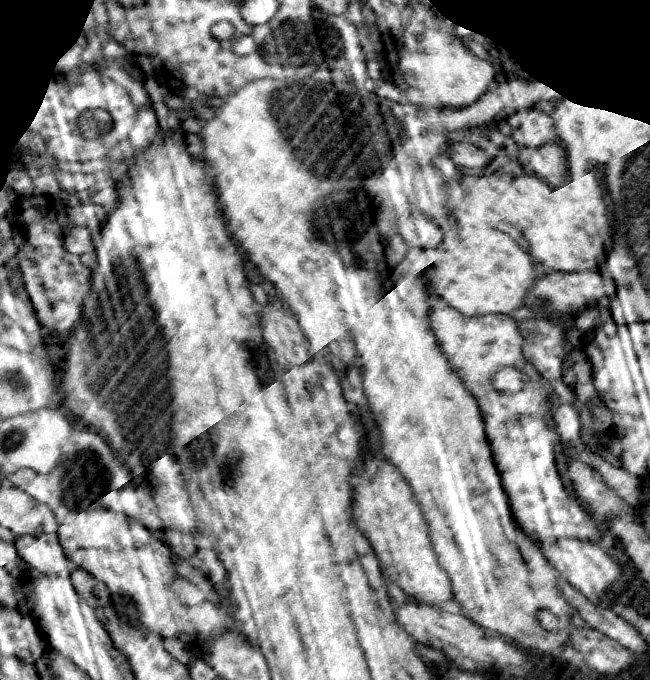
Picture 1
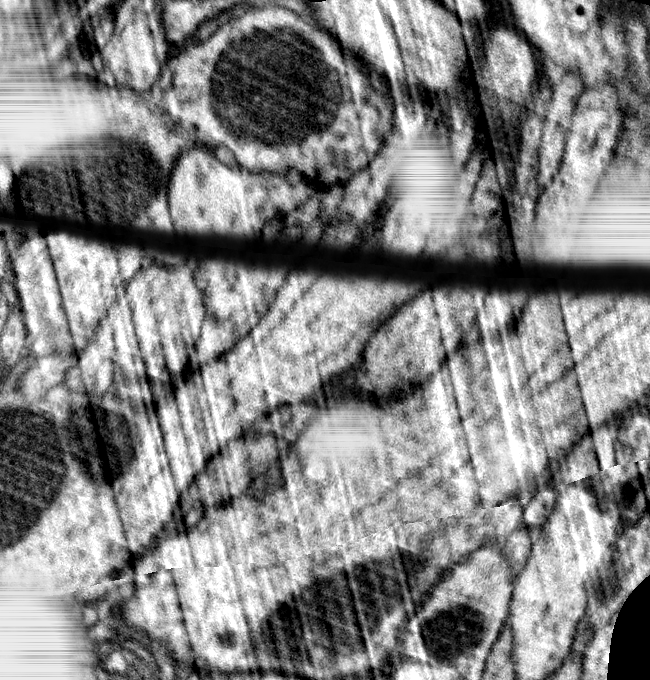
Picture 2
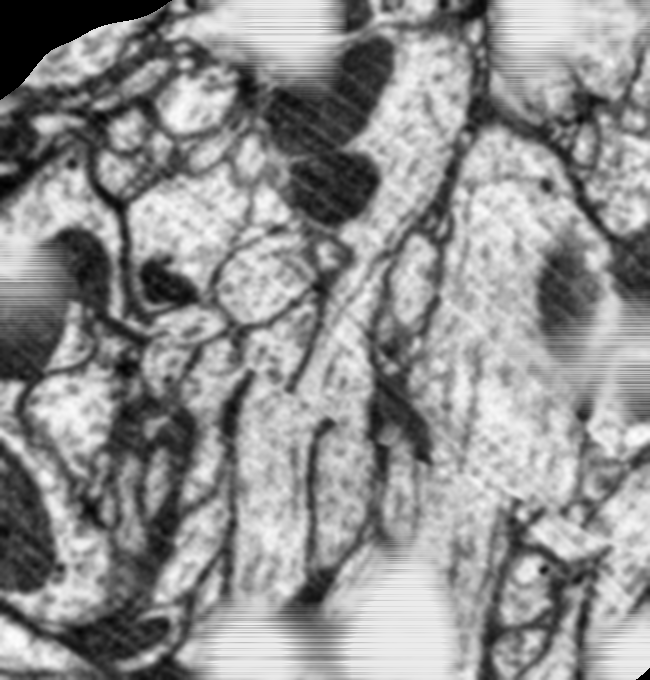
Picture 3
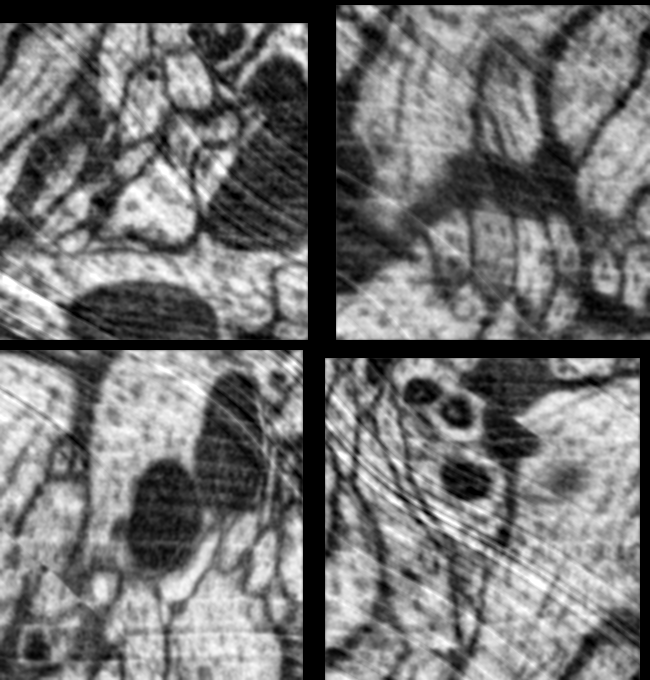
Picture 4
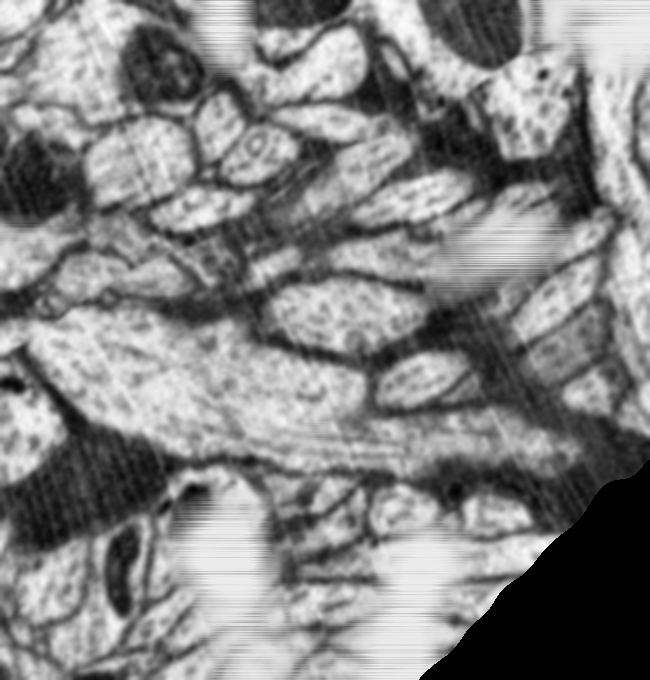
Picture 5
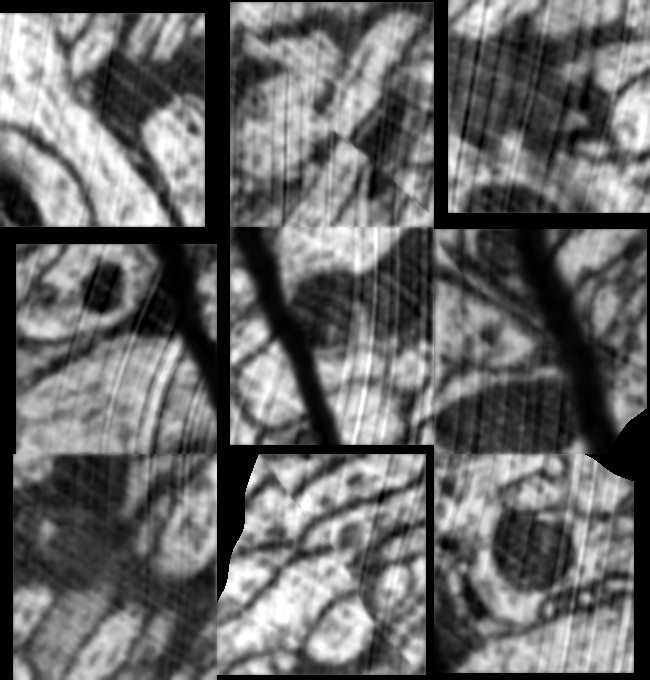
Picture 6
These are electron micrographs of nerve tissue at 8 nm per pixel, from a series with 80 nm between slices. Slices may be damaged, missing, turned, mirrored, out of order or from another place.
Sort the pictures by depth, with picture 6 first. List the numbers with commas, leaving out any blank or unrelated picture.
6, 5, 4, 3, 2, 1

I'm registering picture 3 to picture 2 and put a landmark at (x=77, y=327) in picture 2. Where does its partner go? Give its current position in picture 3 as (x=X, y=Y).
(x=221, y=223)

